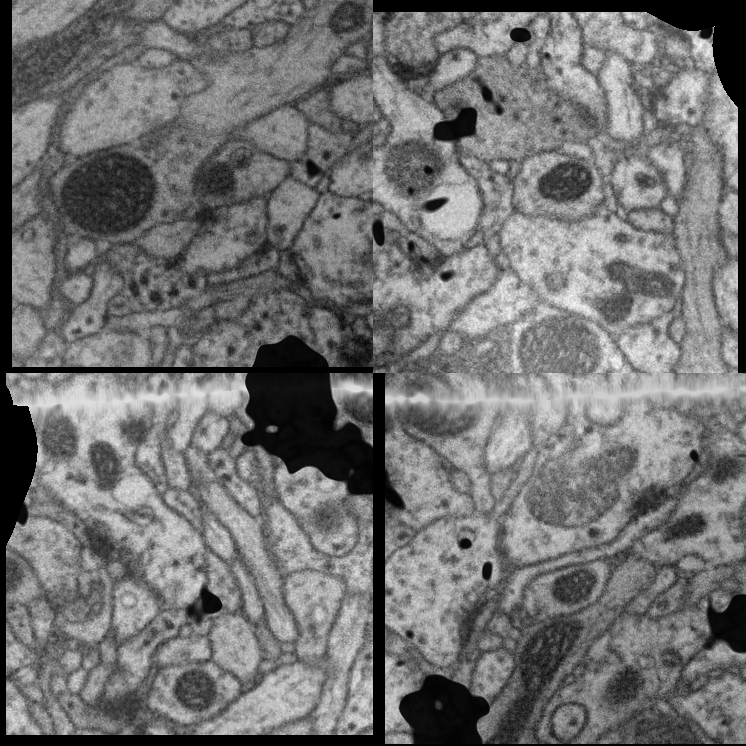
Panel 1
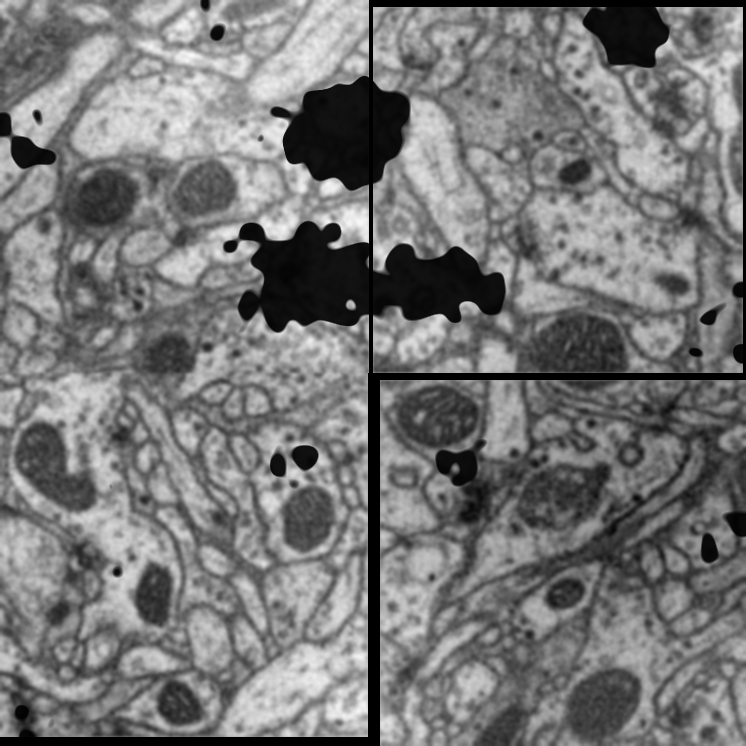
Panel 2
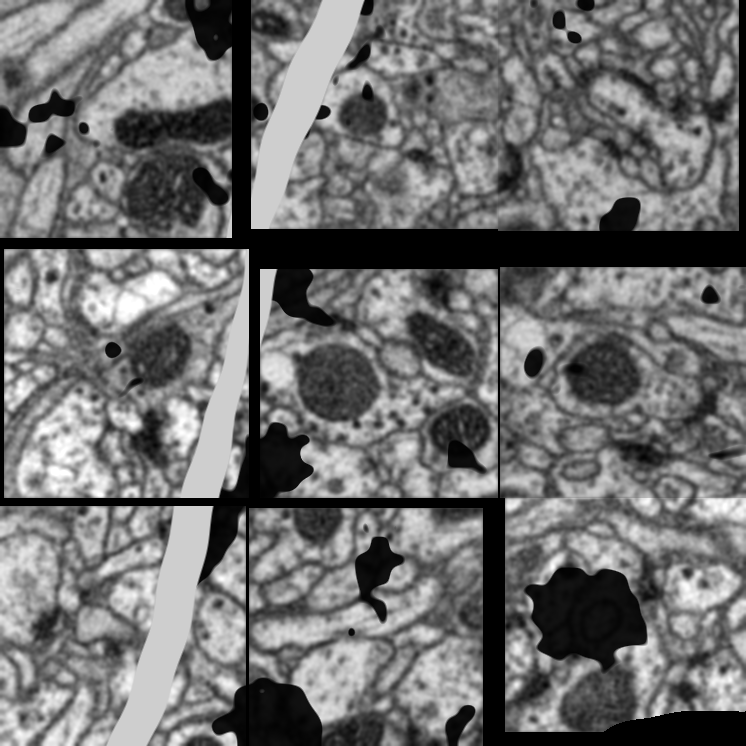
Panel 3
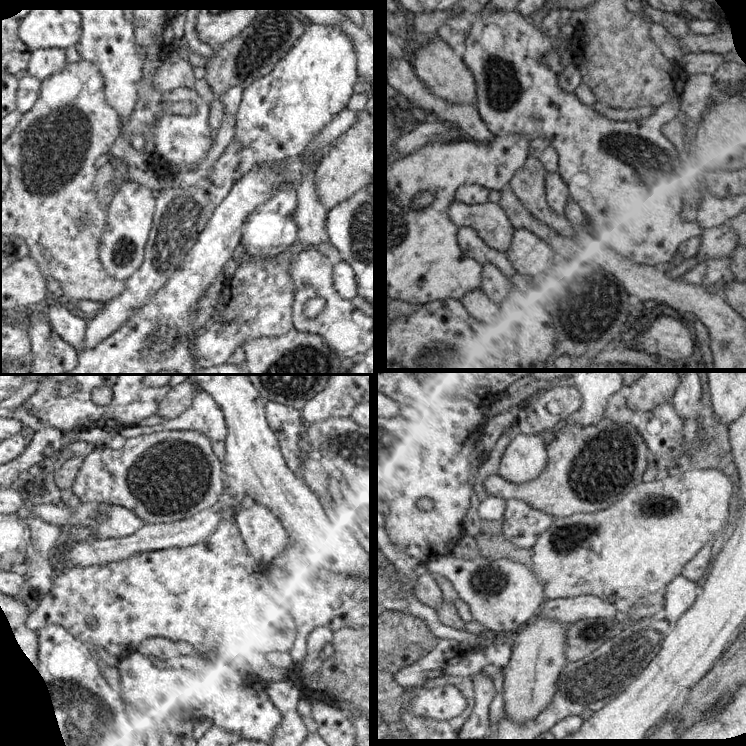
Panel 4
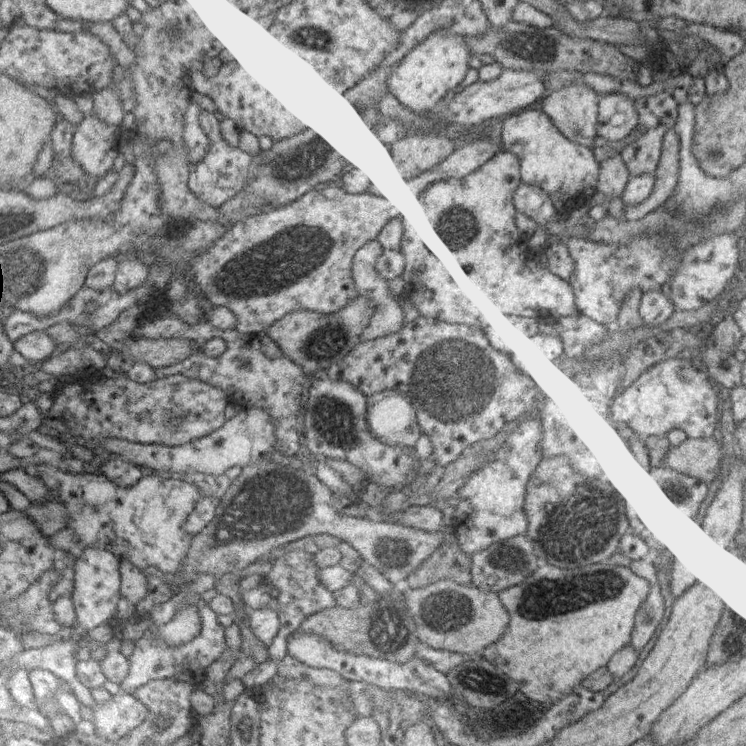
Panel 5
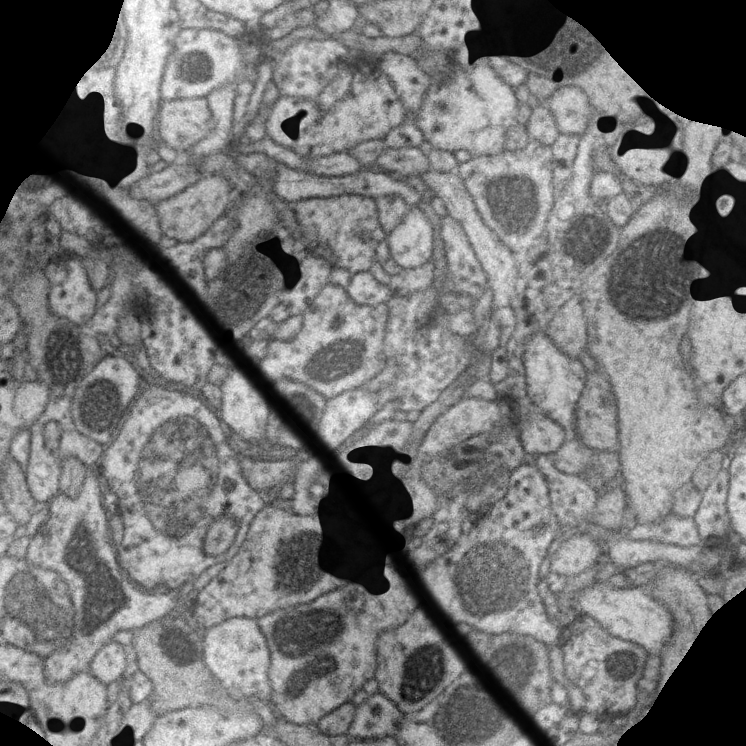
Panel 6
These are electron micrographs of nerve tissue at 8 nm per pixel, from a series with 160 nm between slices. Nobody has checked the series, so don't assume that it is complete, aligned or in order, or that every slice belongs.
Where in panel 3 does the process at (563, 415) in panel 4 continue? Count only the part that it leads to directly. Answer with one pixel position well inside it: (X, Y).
(209, 277)

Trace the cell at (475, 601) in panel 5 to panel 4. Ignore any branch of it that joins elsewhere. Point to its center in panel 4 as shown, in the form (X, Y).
(502, 594)

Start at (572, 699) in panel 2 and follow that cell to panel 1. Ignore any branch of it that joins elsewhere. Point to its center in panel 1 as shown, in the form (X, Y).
(624, 671)

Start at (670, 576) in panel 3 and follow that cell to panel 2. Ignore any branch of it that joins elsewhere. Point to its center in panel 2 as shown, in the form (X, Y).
(673, 596)

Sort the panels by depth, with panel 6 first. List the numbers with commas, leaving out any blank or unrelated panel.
6, 1, 2, 4, 3, 5

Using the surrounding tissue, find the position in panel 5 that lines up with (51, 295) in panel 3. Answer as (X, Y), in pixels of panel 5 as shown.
(733, 407)

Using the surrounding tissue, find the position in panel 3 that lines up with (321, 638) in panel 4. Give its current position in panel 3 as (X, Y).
(517, 125)

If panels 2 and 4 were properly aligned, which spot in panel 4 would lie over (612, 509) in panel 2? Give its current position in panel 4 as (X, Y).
(106, 346)

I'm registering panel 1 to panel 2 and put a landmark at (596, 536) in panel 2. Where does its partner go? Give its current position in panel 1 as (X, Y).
(611, 527)

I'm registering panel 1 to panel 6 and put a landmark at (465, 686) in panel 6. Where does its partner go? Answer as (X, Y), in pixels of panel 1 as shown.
(564, 142)

